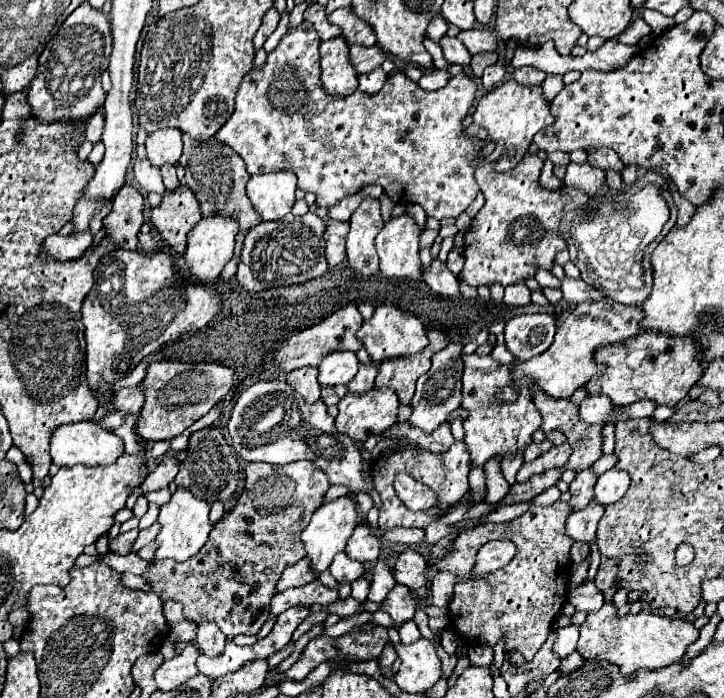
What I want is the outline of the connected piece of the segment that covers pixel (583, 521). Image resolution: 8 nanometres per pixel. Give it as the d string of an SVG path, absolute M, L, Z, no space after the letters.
M594 500L580 512L572 512L566 520L566 534L574 542L592 542L600 518L604 516L604 506L598 506Z

